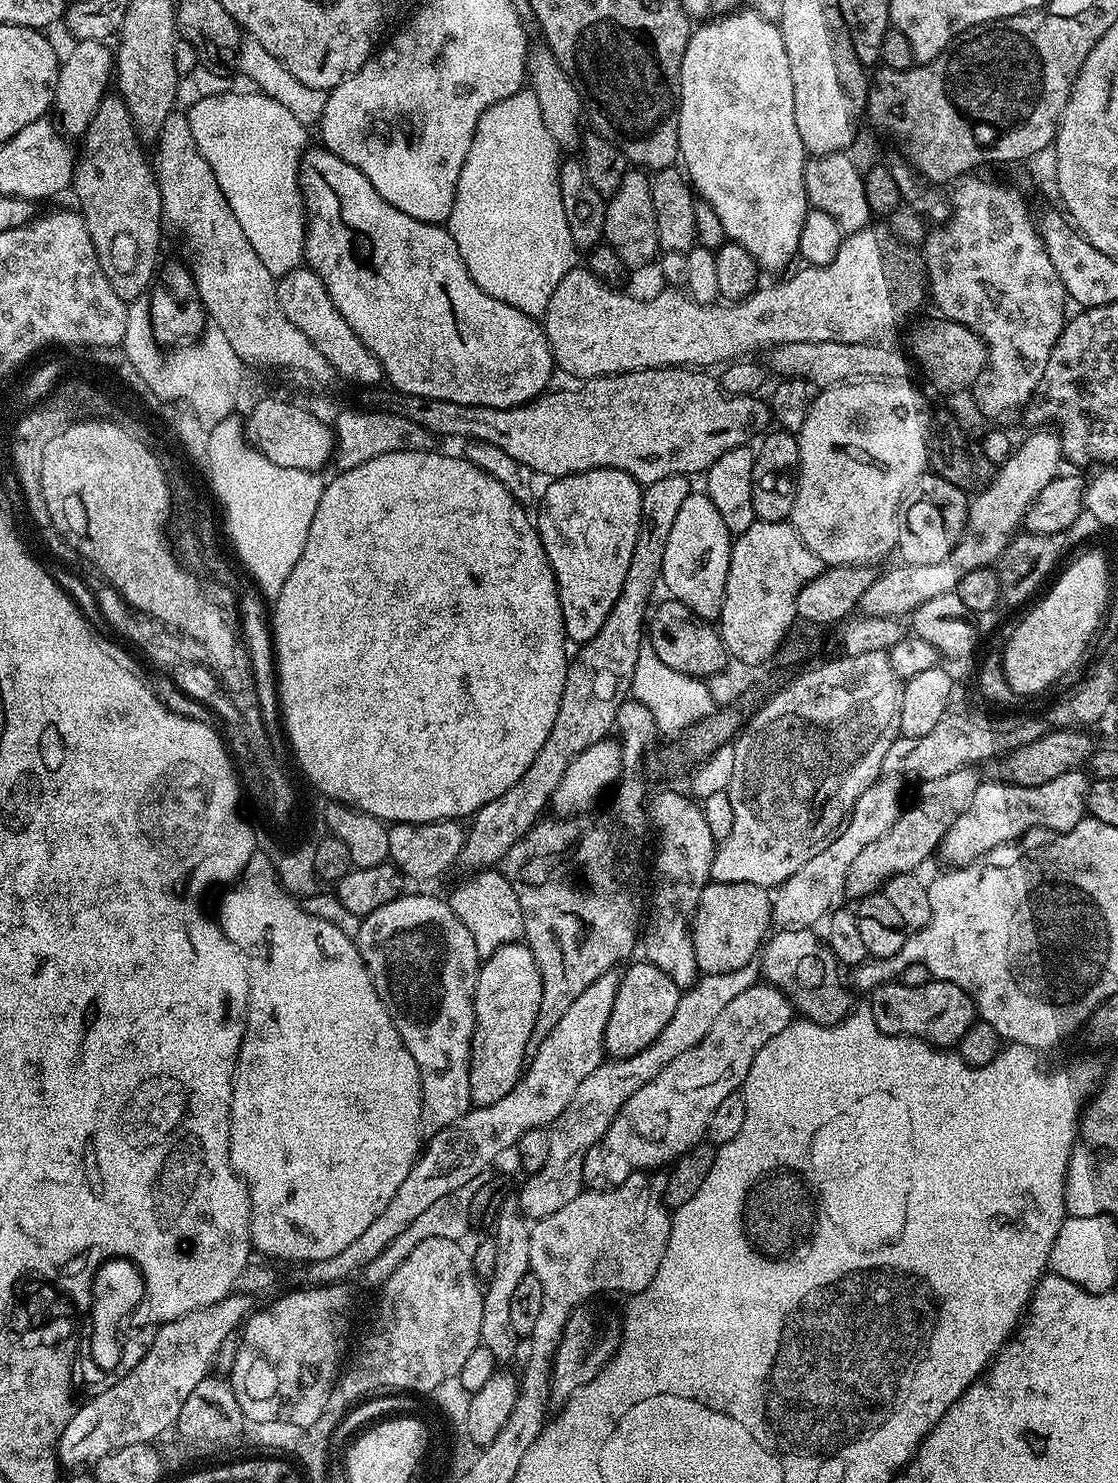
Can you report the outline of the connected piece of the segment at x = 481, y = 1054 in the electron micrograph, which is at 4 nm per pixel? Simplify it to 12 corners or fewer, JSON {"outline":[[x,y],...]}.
{"outline":[[527,943],[481,963],[470,1098],[485,1108],[524,1075],[541,1002]]}

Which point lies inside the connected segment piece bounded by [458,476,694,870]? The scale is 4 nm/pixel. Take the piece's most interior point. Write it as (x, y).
(600, 674)

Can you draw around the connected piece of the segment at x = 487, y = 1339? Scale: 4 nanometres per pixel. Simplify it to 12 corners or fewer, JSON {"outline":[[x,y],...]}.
{"outline":[[519,1199],[494,1218],[494,1270],[486,1280],[481,1345],[498,1364],[516,1354],[510,1301],[531,1271],[531,1225]]}

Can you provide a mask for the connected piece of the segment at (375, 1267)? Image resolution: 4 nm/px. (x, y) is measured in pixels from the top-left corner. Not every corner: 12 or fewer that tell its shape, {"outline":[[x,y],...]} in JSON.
{"outline":[[478,1174],[418,1214],[362,1270],[381,1287],[427,1238],[465,1239],[470,1202],[491,1183]]}

